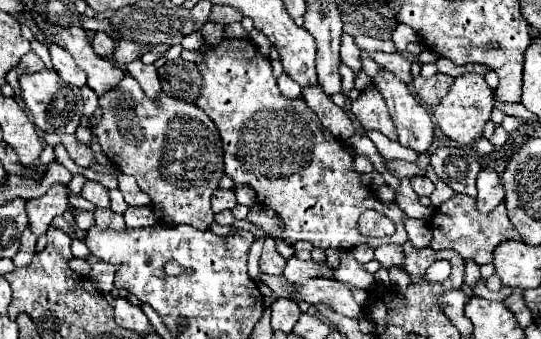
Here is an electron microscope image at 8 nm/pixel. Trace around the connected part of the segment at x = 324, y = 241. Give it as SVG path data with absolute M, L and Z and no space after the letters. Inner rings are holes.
M224 38L220 44L202 44L198 48L204 58L196 62L202 74L202 88L196 106L204 110L216 124L222 148L224 148L224 174L234 180L234 186L246 184L256 192L258 202L270 206L282 220L284 232L282 240L292 246L298 240L306 240L316 248L338 248L350 250L358 244L368 244L372 248L382 244L404 244L408 238L366 238L358 232L358 218L364 210L376 210L396 224L394 236L406 236L402 218L404 212L392 202L390 206L376 200L370 188L360 186L358 172L350 170L352 154L320 124L318 116L306 106L302 98L290 100L280 94L276 78L272 76L272 66L266 56L246 38Z

